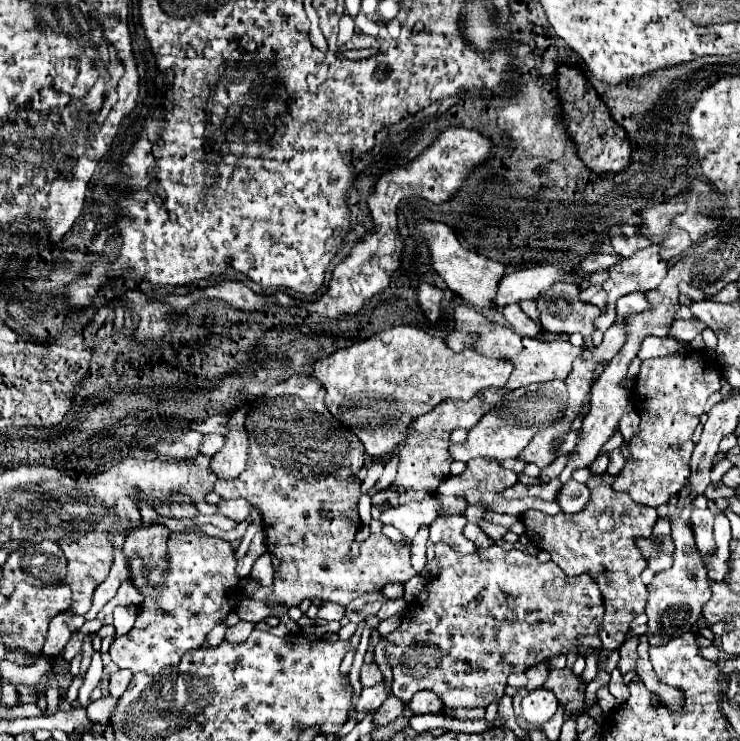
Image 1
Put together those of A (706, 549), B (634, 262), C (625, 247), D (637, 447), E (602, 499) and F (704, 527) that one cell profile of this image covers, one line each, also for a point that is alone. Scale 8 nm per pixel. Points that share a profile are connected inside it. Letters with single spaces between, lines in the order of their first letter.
A F
B
C
D
E

